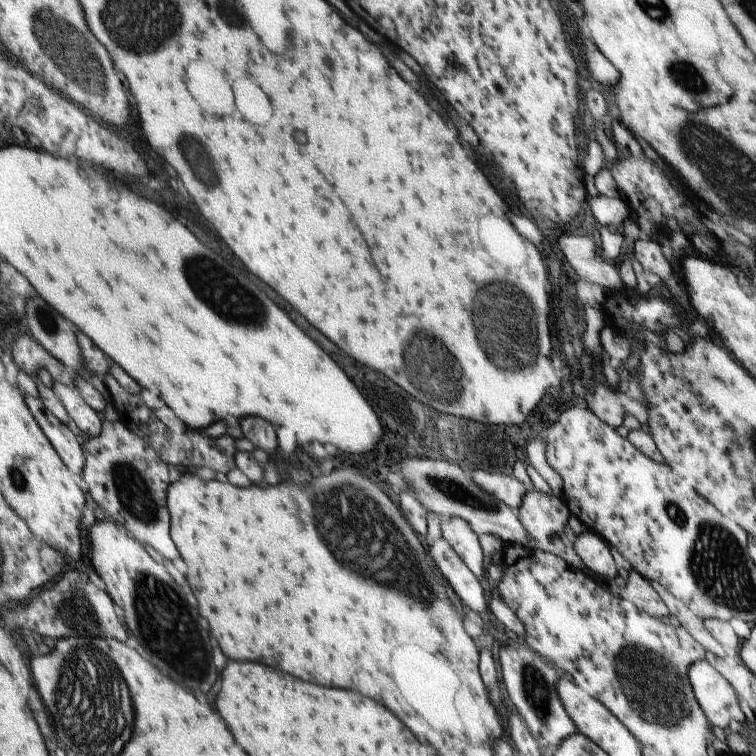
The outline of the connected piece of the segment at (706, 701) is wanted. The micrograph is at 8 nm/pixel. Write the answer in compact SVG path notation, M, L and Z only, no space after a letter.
M706 658L690 667L689 681L702 712L714 726L726 731L730 720L745 722L734 687Z

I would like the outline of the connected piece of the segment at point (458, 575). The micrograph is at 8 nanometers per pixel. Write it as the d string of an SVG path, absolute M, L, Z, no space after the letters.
M443 537L436 539L431 548L434 562L444 574L444 580L459 596L460 603L466 609L472 609L482 615L488 608L484 589L480 579L468 568L468 565L456 554L450 543Z

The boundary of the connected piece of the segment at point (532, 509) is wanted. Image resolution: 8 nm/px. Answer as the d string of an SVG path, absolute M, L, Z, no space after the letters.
M538 490L527 492L523 496L523 501L518 511L525 529L537 542L537 545L540 545L542 551L547 551L563 558L570 567L572 565L585 567L585 564L573 549L574 538L568 530L570 512L563 498L554 494L548 495Z

